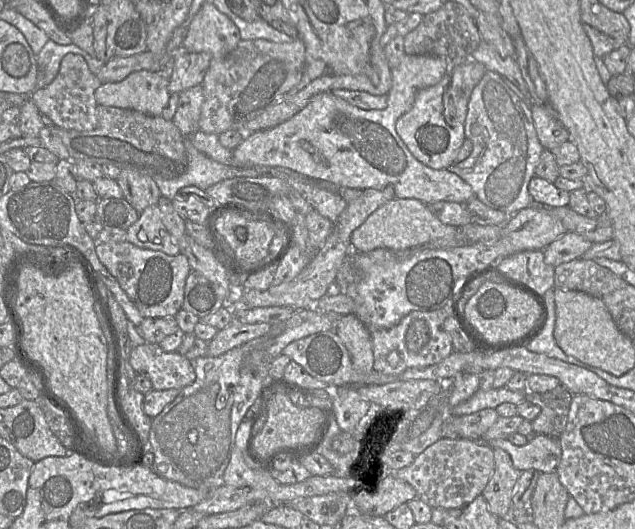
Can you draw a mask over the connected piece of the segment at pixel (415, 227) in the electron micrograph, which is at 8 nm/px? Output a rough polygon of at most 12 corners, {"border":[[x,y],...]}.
{"border":[[394,197],[356,228],[354,252],[453,239],[422,201]]}

